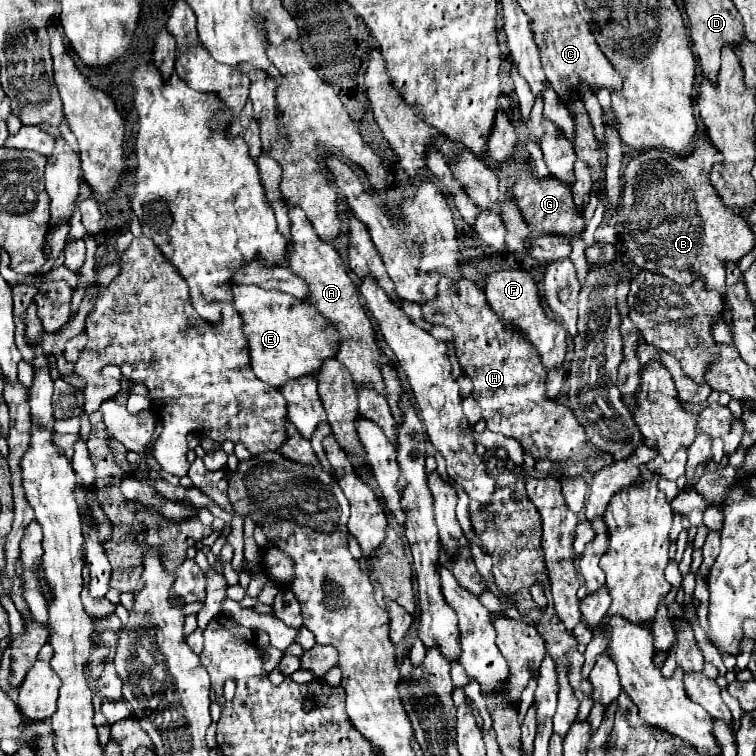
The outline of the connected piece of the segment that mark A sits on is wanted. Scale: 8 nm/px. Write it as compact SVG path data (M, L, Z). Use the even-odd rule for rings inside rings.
M287 207L289 221L291 221L291 243L287 249L287 265L289 269L299 275L311 287L311 299L305 299L311 303L321 315L327 315L335 327L339 327L339 335L343 335L343 347L339 347L339 355L335 355L351 373L355 385L371 385L377 389L377 393L385 395L383 391L383 377L379 371L381 363L381 351L377 347L375 329L369 321L364 306L359 303L357 289L347 275L347 267L343 265L341 255L335 251L333 245L323 243L307 223L307 217L303 215L301 207Z

